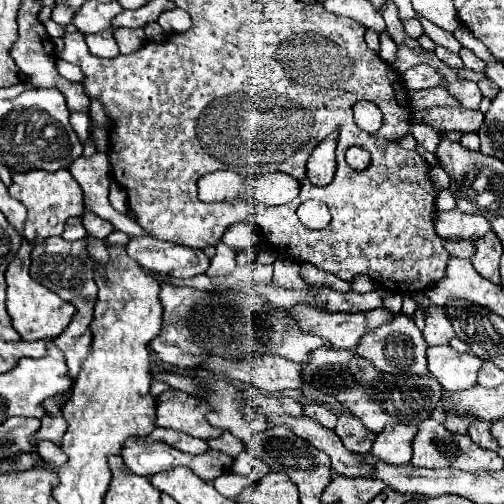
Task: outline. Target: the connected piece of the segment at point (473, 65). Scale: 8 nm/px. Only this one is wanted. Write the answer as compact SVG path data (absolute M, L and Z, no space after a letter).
M462 47L458 56L462 58L462 62L464 62L464 66L466 66L468 70L474 70L474 72L480 72L480 74L486 72L486 64L484 64L480 58L476 58L468 48Z

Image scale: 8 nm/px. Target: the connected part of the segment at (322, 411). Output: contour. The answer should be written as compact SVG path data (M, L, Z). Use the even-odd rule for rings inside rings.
M306 404L304 410L302 410L304 416L316 420L318 424L326 426L326 428L334 428L336 426L336 414L332 410L328 410L326 406L320 406L320 404Z

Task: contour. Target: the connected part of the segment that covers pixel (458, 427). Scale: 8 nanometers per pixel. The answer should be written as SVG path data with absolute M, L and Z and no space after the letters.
M446 418L444 426L446 430L452 430L452 432L458 432L458 434L464 434L468 430L468 418Z

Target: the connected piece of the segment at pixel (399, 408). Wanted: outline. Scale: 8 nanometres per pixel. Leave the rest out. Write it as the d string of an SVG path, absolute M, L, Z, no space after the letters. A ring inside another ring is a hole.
M318 348L310 354L310 362L302 368L306 384L332 394L342 406L346 406L362 424L374 434L382 432L390 422L402 424L420 424L426 420L432 410L440 404L442 390L440 384L428 378L400 378L394 374L380 374L366 358L360 358L352 350L332 350Z

